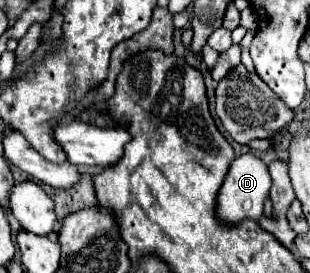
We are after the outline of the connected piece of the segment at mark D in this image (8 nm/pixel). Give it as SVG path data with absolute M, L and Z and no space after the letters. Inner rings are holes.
M243 154L235 158L231 170L227 172L227 180L223 182L223 190L219 190L219 214L227 218L227 222L241 222L243 218L257 220L263 216L263 204L269 198L271 176L267 164L255 154Z

